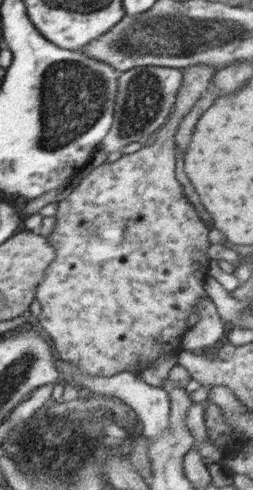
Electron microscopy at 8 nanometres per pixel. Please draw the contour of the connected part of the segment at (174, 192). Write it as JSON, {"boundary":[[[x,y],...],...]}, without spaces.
{"boundary":[[[206,64],[186,67],[182,72],[182,85],[178,90],[174,109],[166,123],[156,133],[155,143],[148,147],[143,146],[132,154],[122,155],[120,159],[112,163],[104,162],[97,168],[89,168],[77,179],[73,192],[59,202],[57,214],[54,216],[57,219],[57,223],[52,233],[47,236],[47,239],[51,245],[55,246],[56,256],[47,266],[44,280],[36,289],[35,298],[42,306],[39,323],[44,329],[44,334],[52,342],[56,357],[68,361],[77,368],[77,372],[71,374],[74,380],[77,380],[80,373],[101,377],[114,376],[124,371],[134,371],[140,374],[154,364],[154,361],[160,358],[160,356],[169,352],[178,352],[182,349],[182,341],[188,330],[186,326],[188,316],[195,312],[195,308],[200,303],[201,298],[208,297],[203,287],[203,280],[208,276],[210,261],[208,249],[211,246],[211,242],[208,242],[208,230],[202,224],[202,220],[198,218],[194,206],[182,194],[182,186],[176,180],[176,173],[174,173],[176,162],[174,157],[178,155],[178,152],[176,152],[175,135],[180,120],[190,112],[196,100],[200,98],[200,95],[208,92],[215,72],[214,68],[209,68]]]}

